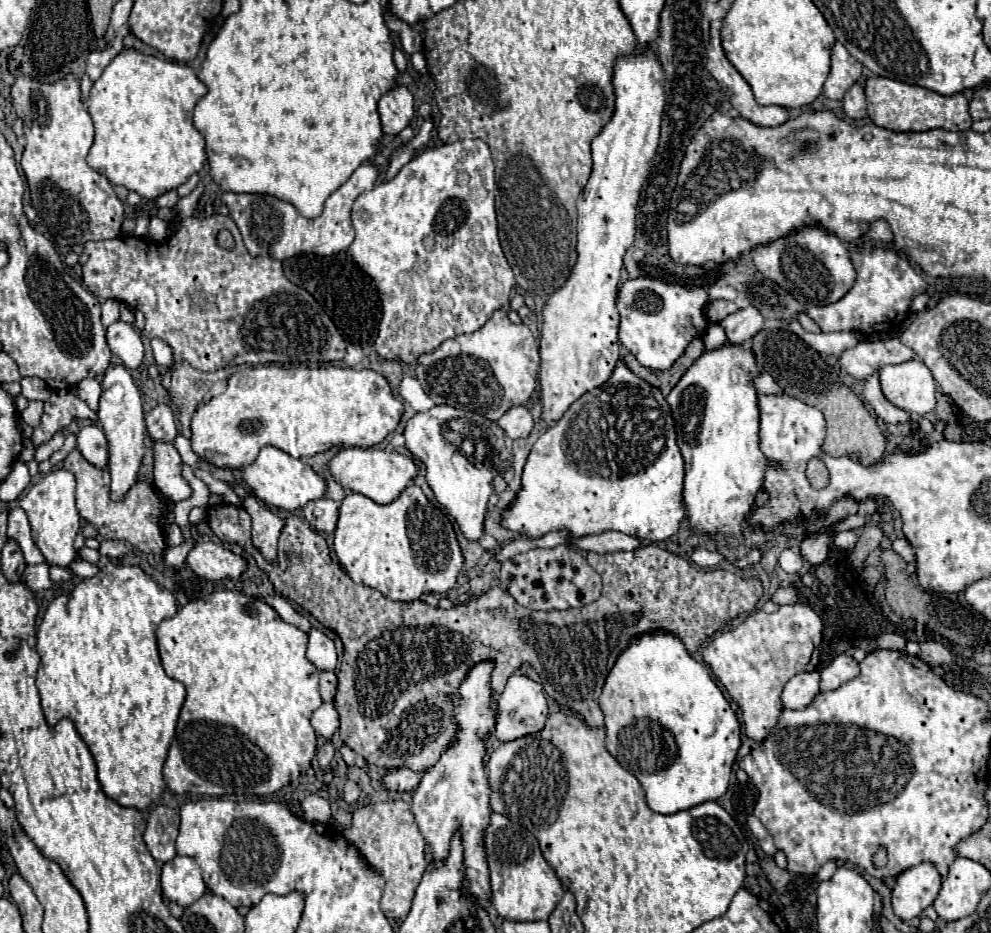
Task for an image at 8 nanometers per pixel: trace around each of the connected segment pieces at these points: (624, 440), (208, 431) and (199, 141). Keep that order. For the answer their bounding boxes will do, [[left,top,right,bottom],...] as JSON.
[[500,362,686,542],[192,364,404,470],[86,50,206,200]]

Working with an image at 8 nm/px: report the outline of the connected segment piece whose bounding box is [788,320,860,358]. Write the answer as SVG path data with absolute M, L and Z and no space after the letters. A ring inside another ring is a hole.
M792 320L788 324L788 330L794 332L794 334L798 334L816 352L828 354L828 356L834 356L834 358L842 356L842 352L846 348L854 348L854 344L860 342L858 334L854 334L854 332L830 332L830 334L824 334L824 332L820 332L820 334L808 332L808 330L804 330L800 326L798 320Z

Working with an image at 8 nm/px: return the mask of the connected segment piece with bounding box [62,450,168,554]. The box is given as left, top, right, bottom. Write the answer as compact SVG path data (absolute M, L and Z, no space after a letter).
M74 450L70 452L64 462L64 468L68 468L76 476L76 506L78 512L84 520L88 520L98 534L102 534L108 540L126 540L134 548L146 554L164 554L168 550L164 534L160 530L160 516L164 512L164 500L158 496L158 492L146 484L146 482L136 482L126 498L122 502L112 502L110 500L110 474L108 470L100 470L92 466L84 456Z

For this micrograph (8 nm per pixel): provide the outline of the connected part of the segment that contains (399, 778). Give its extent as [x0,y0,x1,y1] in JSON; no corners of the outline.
[384,768,420,792]

